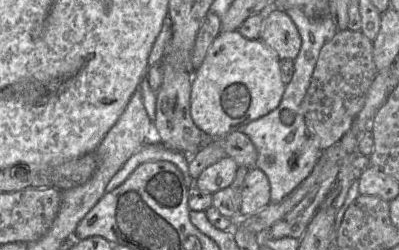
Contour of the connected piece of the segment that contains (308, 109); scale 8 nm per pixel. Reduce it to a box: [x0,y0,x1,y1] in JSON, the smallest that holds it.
[301,30,378,150]

